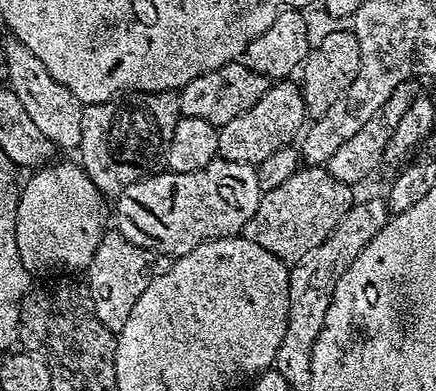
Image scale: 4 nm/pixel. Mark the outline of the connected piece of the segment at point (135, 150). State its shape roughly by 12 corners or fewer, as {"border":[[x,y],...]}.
{"border":[[175,91],[89,104],[78,163],[101,194],[165,167]]}

